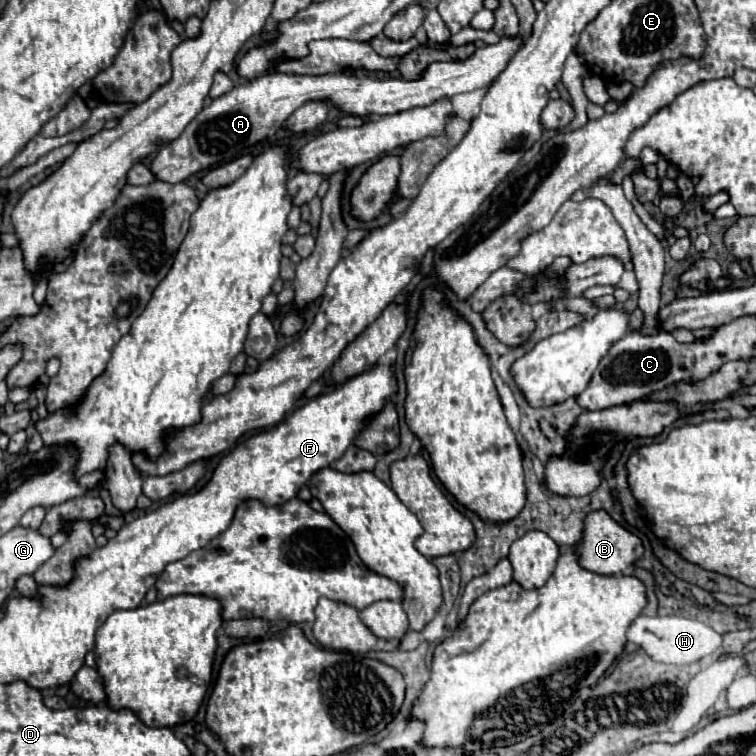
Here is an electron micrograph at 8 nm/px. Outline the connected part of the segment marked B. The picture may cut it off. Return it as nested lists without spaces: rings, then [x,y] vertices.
[[[605,510],[587,514],[583,542],[579,544],[579,564],[583,568],[595,574],[605,574],[605,576],[631,574],[635,570],[635,562],[643,556],[643,550],[645,548],[643,548],[641,538],[637,538],[627,528],[623,528],[619,522],[615,522]]]

